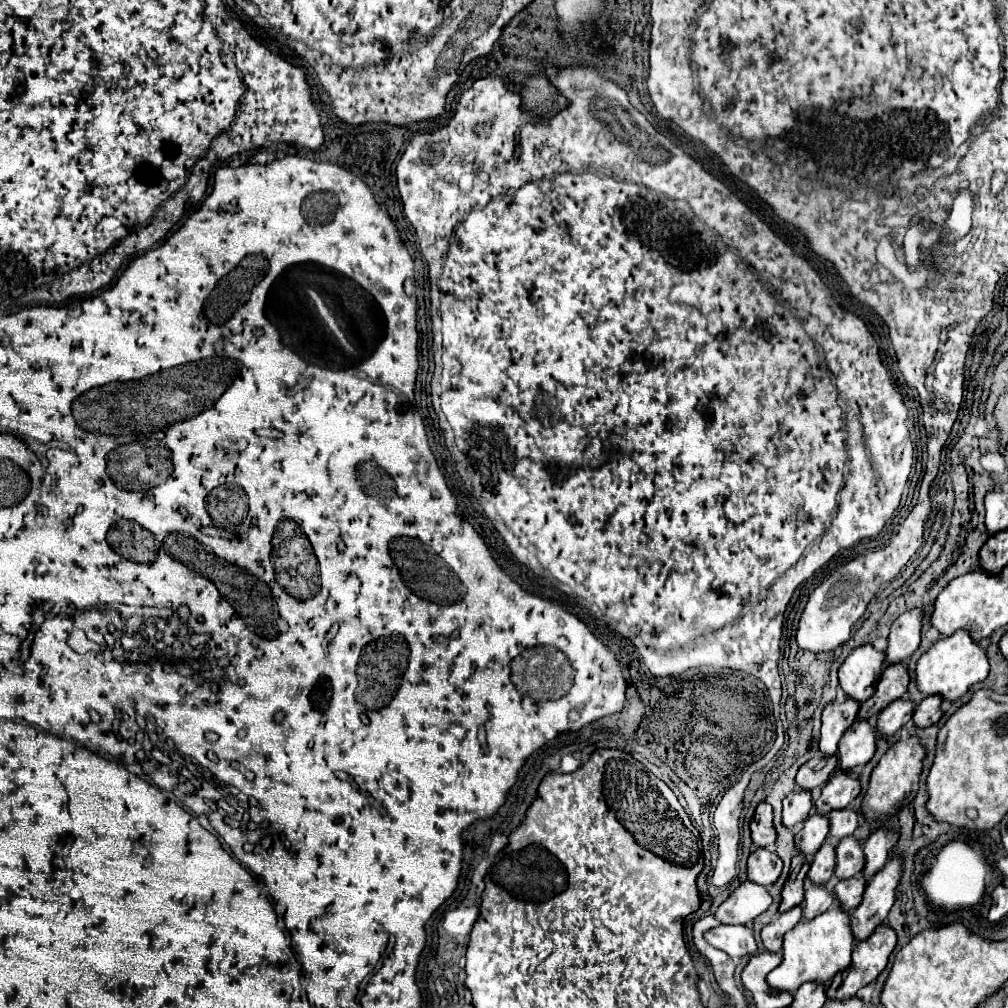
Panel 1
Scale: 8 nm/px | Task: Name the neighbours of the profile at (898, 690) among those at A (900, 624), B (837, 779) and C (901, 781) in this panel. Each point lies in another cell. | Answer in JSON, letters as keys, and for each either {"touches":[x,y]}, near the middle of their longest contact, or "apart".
{"A":{"touches":[895,662]},"B":"apart","C":"apart"}

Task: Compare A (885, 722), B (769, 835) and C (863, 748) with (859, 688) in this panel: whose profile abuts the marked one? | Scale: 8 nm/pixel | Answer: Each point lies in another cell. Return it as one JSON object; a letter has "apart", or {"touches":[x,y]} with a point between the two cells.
{"A":"apart","B":"apart","C":"apart"}

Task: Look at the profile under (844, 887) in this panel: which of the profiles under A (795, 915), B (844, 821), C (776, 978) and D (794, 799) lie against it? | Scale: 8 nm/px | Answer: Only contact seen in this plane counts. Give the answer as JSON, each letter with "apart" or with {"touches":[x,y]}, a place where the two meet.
{"A":"apart","B":"apart","C":{"touches":[843,908]},"D":"apart"}

